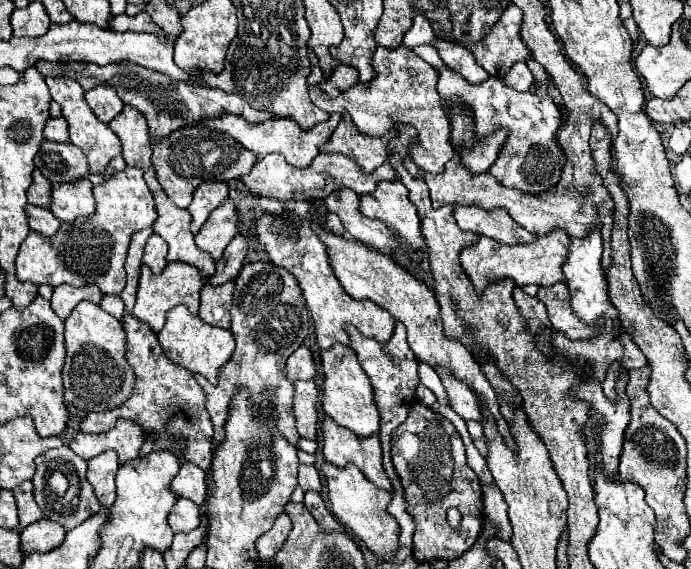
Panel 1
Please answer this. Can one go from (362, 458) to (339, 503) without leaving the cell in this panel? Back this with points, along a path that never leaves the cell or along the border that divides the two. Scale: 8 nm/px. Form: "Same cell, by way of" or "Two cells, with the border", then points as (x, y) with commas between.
Two cells, with the border (326, 460), (338, 467), (346, 467), (348, 463), (354, 464), (364, 472), (368, 481), (371, 481), (380, 489), (391, 492)

